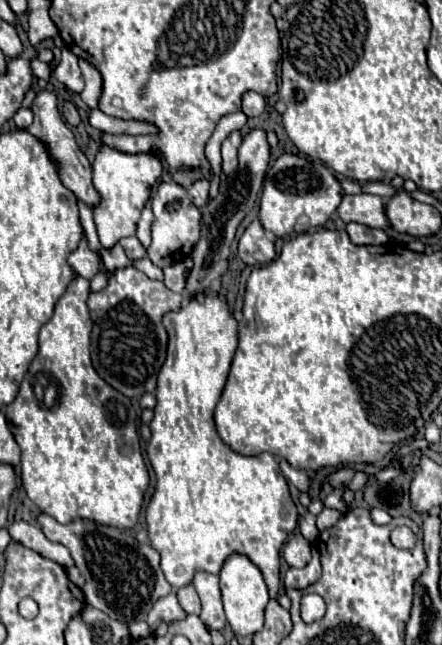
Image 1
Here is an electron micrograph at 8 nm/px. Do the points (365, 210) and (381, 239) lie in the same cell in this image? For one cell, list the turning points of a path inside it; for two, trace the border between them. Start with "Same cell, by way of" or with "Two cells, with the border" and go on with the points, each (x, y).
Two cells, with the border (344, 226), (349, 223), (360, 223), (361, 225), (366, 225), (372, 228), (379, 228), (389, 231)

